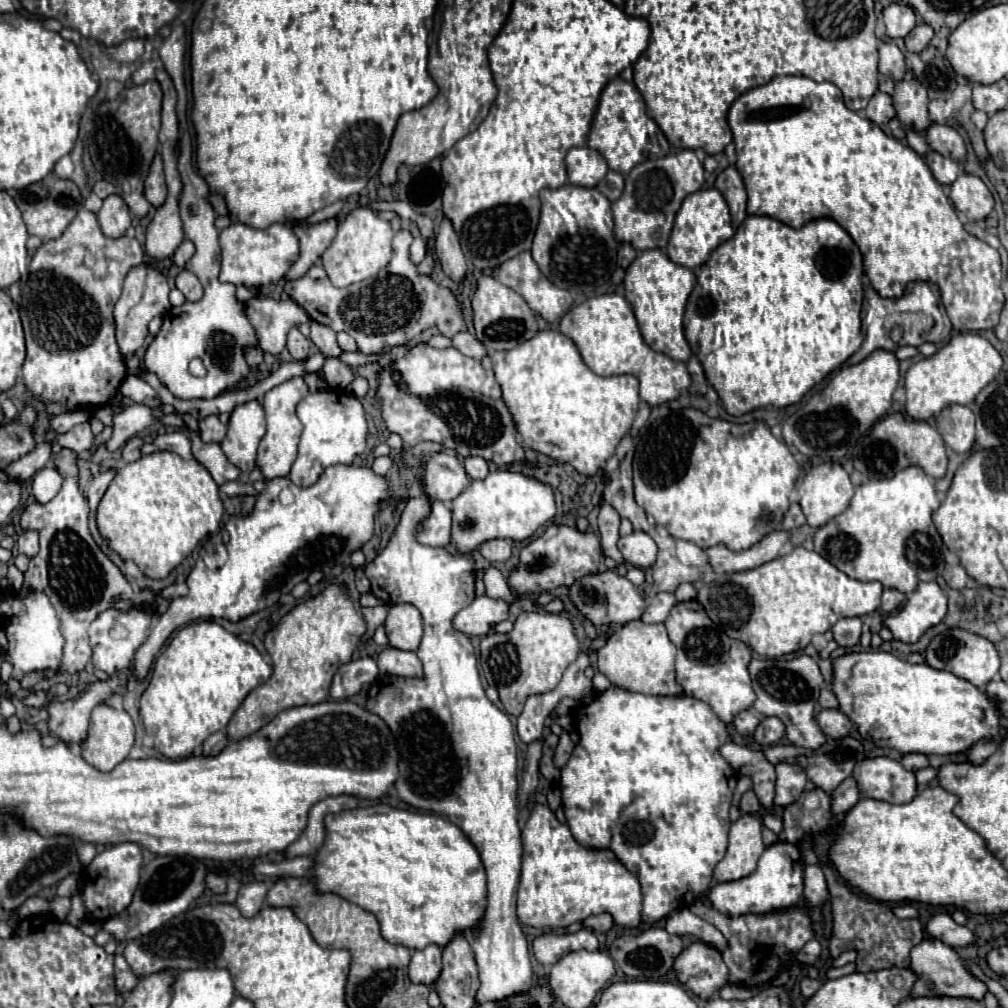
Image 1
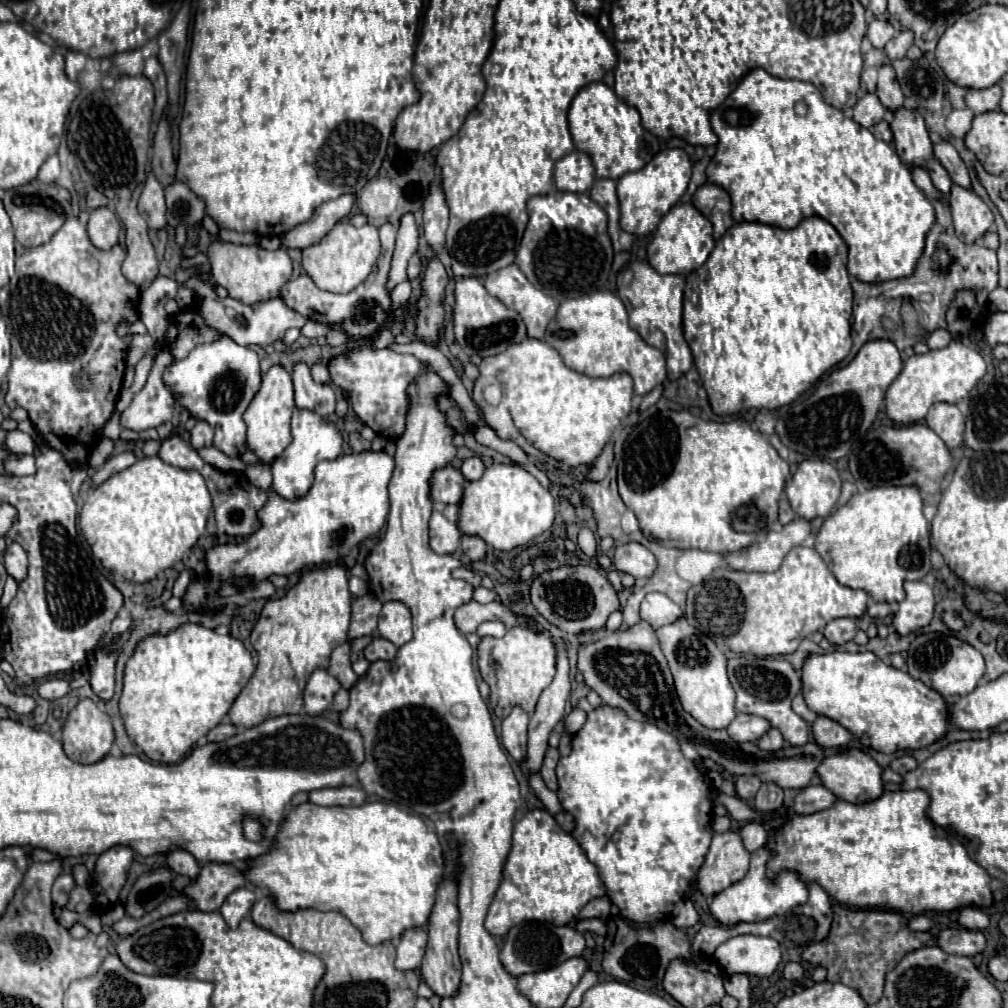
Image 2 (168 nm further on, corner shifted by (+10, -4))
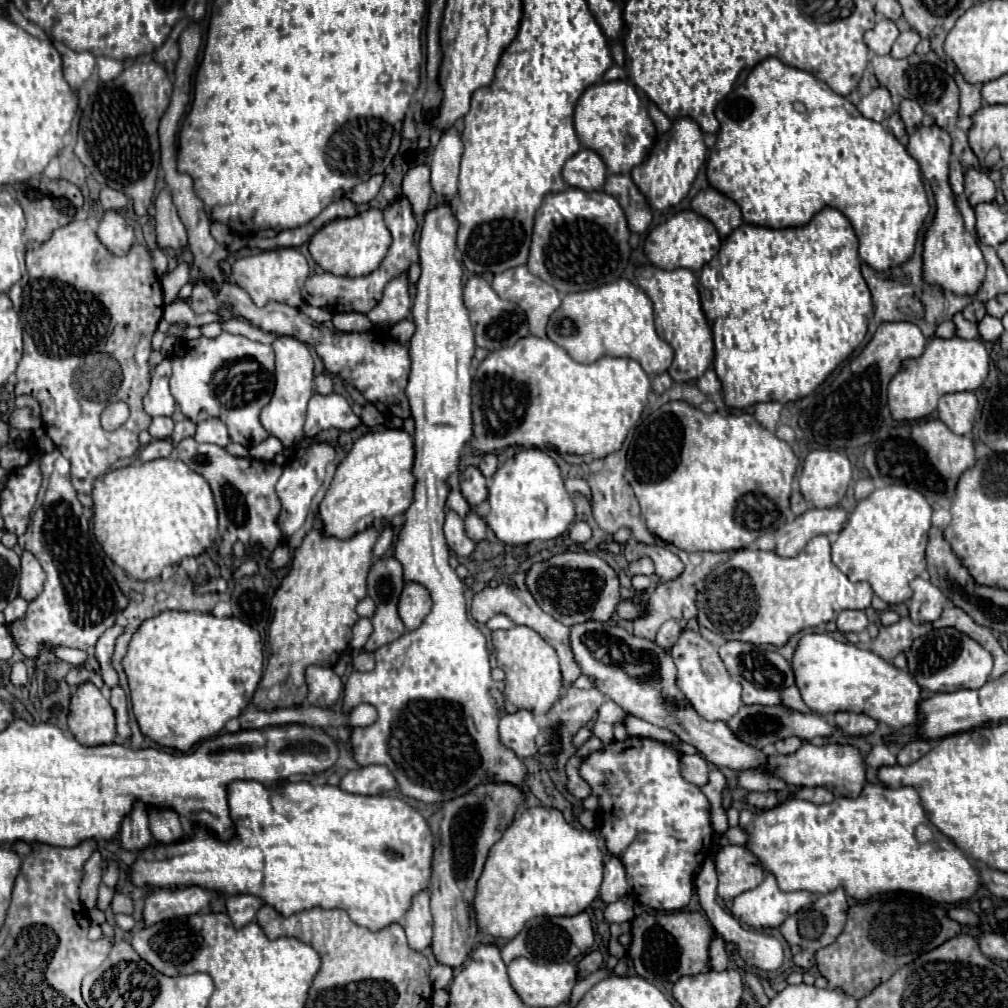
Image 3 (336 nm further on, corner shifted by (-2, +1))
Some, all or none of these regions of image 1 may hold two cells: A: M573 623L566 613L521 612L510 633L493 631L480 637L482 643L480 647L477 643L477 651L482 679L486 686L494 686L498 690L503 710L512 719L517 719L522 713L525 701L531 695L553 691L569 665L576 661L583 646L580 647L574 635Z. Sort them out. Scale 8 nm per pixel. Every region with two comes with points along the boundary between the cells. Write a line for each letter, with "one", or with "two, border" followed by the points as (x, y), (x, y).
A: one

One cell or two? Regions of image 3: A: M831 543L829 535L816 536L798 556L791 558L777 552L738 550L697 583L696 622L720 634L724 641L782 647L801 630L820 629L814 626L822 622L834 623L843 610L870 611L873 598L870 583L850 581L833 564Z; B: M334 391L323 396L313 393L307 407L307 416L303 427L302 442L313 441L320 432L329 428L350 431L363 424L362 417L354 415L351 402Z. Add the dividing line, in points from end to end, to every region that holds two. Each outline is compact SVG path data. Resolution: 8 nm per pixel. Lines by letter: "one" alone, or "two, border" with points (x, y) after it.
A: one
B: one

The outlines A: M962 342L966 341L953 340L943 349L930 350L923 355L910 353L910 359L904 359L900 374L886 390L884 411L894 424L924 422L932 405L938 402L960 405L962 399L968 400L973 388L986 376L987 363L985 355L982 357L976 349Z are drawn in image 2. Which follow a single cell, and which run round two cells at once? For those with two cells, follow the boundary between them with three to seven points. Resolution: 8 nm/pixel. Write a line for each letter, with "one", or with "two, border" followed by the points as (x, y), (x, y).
A: one

